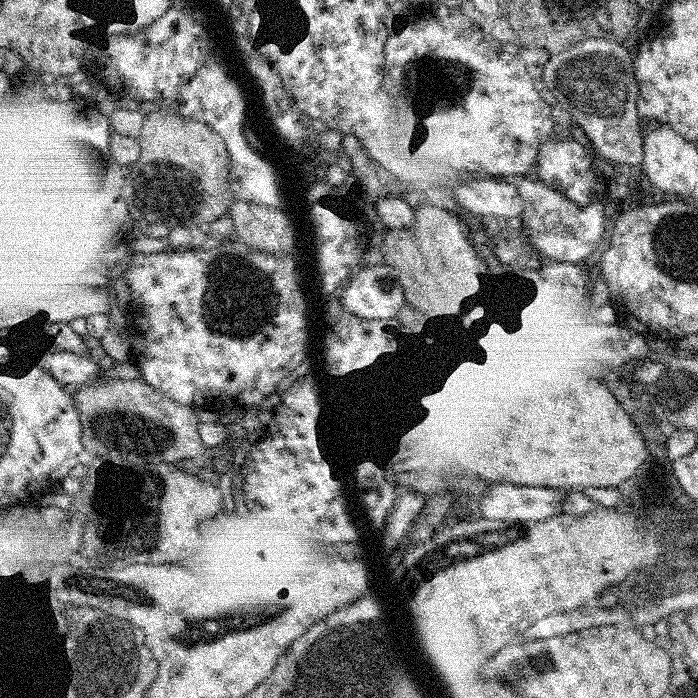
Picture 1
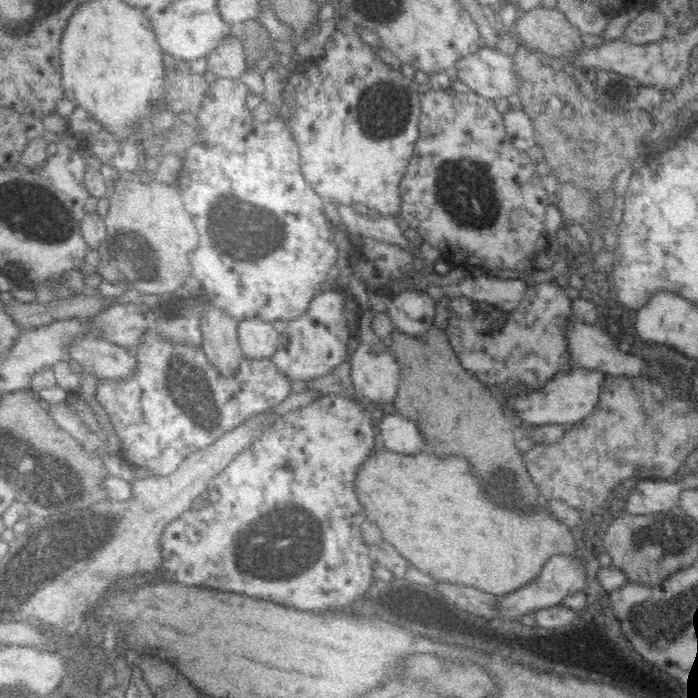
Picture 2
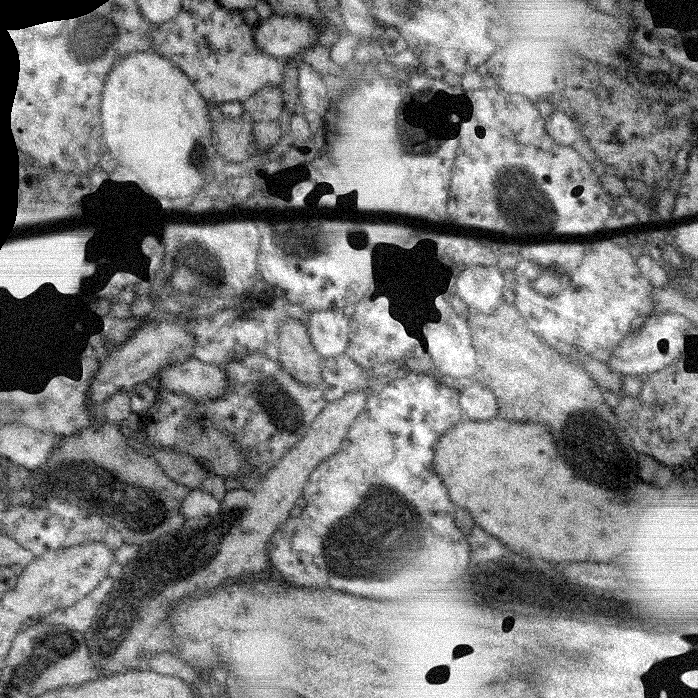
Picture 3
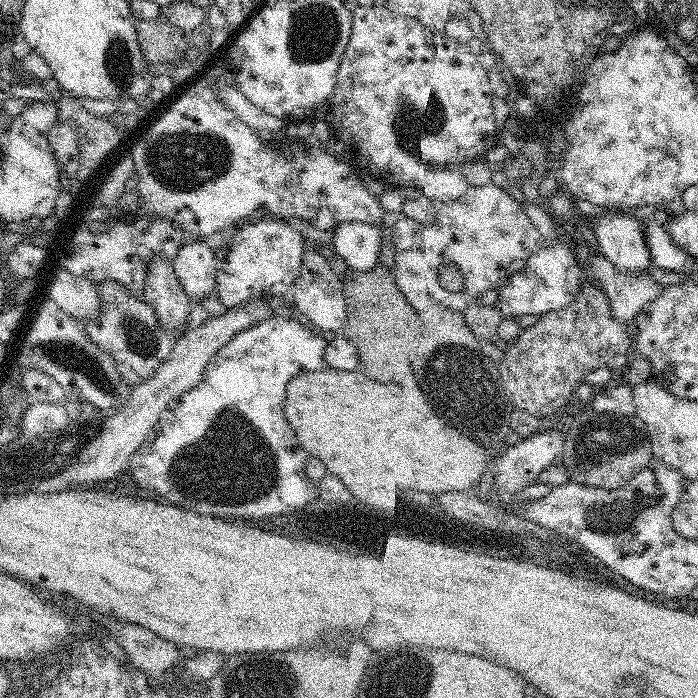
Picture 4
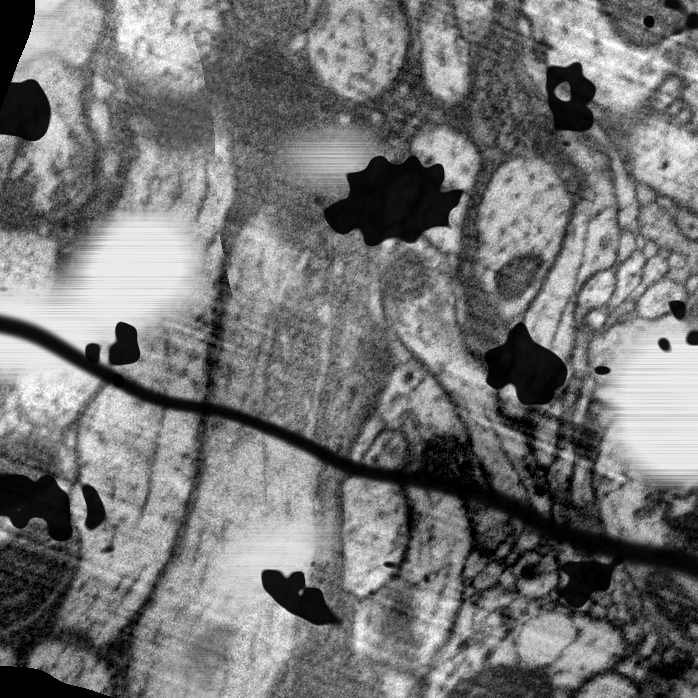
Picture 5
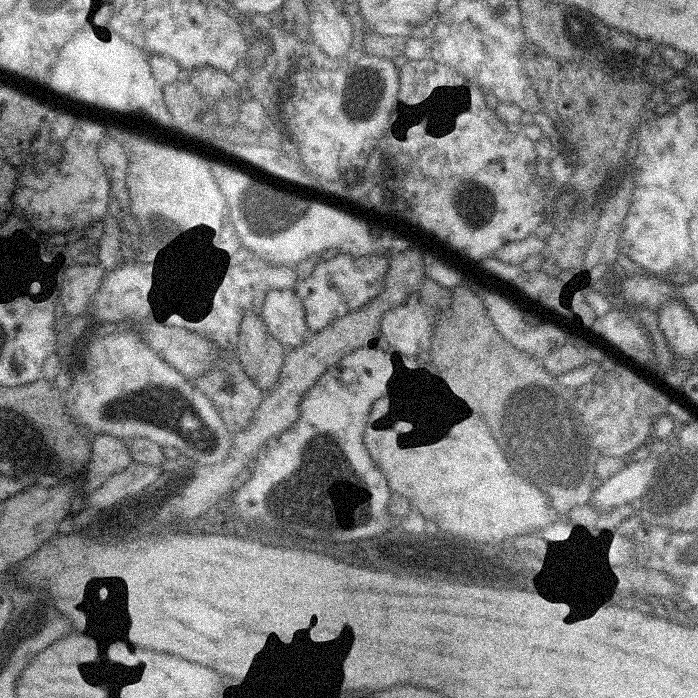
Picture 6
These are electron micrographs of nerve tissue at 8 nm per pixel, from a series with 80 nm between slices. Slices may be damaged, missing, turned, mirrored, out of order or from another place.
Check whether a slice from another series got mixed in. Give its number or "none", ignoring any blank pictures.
5

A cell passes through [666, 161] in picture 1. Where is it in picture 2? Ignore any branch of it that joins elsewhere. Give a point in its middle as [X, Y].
[670, 322]

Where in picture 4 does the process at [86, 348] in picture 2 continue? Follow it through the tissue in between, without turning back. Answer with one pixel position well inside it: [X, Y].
[79, 298]

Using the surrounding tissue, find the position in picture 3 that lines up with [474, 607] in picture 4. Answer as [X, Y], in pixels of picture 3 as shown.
[630, 681]

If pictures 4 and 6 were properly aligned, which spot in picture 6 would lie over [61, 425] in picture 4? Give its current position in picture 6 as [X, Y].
[150, 477]

